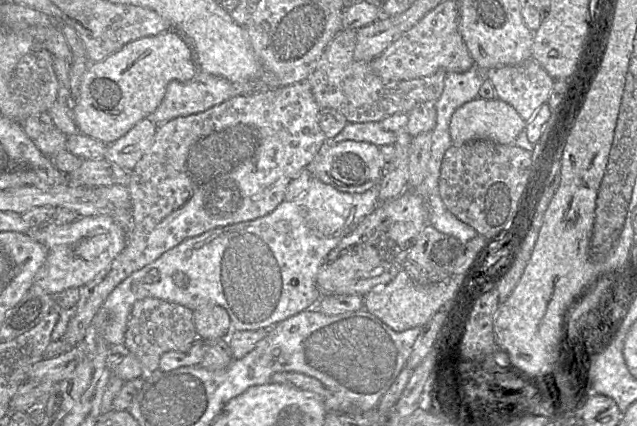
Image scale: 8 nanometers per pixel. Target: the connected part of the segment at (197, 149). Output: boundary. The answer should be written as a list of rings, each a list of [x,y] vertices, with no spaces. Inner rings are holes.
[[[301,81],[288,86],[260,91],[258,93],[236,96],[204,112],[185,117],[178,117],[159,126],[152,146],[136,164],[134,169],[130,171],[131,175],[127,188],[131,200],[132,224],[127,235],[127,243],[125,248],[93,281],[81,288],[78,288],[80,298],[75,307],[76,313],[70,320],[66,333],[62,339],[64,339],[71,347],[75,347],[85,341],[88,341],[91,338],[91,322],[114,288],[133,272],[138,271],[152,263],[163,253],[177,246],[182,241],[199,236],[218,227],[225,227],[228,225],[255,220],[272,212],[282,201],[284,201],[285,191],[289,182],[297,177],[300,172],[314,159],[317,152],[326,141],[326,138],[318,124],[318,114],[320,110],[321,108],[312,94],[310,84],[308,81]]]

